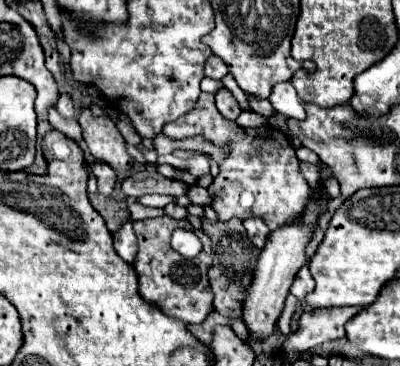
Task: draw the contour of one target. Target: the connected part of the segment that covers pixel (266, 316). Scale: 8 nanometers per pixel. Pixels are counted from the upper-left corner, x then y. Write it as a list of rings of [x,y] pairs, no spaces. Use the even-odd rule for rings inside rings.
[[[320,172],[320,186],[312,188],[312,198],[308,200],[304,214],[298,220],[284,224],[284,226],[280,226],[268,234],[266,244],[258,256],[252,282],[246,290],[246,300],[242,302],[242,322],[248,330],[248,342],[250,340],[264,340],[264,338],[274,334],[276,322],[278,322],[280,312],[284,308],[284,300],[290,292],[294,276],[308,262],[306,260],[306,248],[312,242],[312,236],[318,228],[320,216],[326,210],[326,202],[328,202],[328,192],[324,186],[324,172]]]

